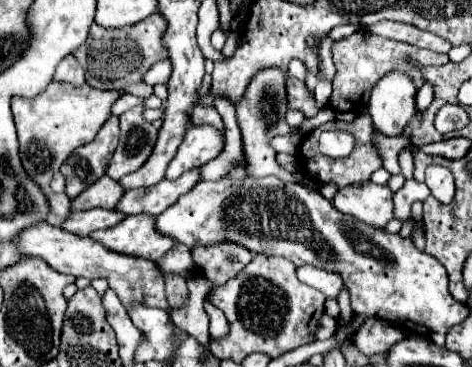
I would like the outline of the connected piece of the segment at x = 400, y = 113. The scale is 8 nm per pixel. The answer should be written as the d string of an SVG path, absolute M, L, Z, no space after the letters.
M389 71L371 91L369 115L373 117L379 133L391 131L389 135L401 135L407 121L413 117L417 87L413 79L403 71Z

